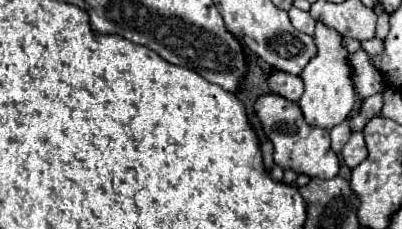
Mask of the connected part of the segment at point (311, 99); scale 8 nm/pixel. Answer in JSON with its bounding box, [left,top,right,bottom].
[299,21,355,129]

